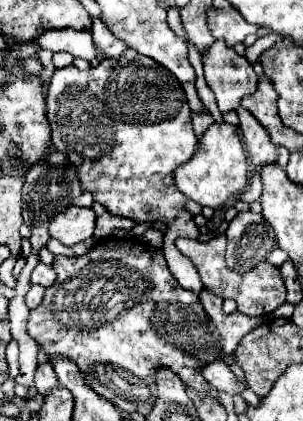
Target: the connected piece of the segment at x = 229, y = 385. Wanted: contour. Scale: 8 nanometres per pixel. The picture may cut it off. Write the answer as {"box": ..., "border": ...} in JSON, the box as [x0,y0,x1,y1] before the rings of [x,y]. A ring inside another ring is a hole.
{"box":[203,358,243,394],"border":[[[221,358],[203,366],[203,376],[215,390],[223,390],[227,394],[241,394],[243,390],[243,384],[235,378],[231,368]]]}

